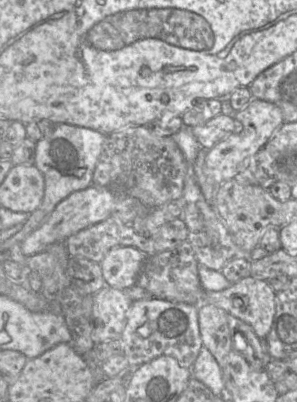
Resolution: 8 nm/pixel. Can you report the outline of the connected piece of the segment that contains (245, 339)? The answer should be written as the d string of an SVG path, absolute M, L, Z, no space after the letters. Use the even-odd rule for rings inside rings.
M230 314L227 315L227 322L232 350L243 356L254 369L264 369L266 362L270 359L265 341L255 334L249 324Z

